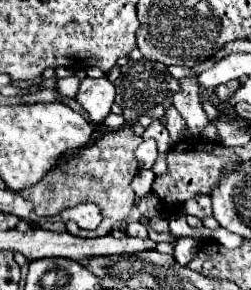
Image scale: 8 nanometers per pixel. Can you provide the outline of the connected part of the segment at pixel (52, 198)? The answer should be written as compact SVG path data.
M131 128L105 131L95 143L79 149L71 157L61 159L53 169L45 173L45 177L39 183L25 187L19 193L23 195L23 199L33 203L35 213L39 217L53 217L63 209L75 207L79 203L95 203L103 215L99 235L107 235L113 229L121 229L123 221L129 217L131 207L135 203L131 181L139 173L135 149L142 141L143 138L135 135Z

